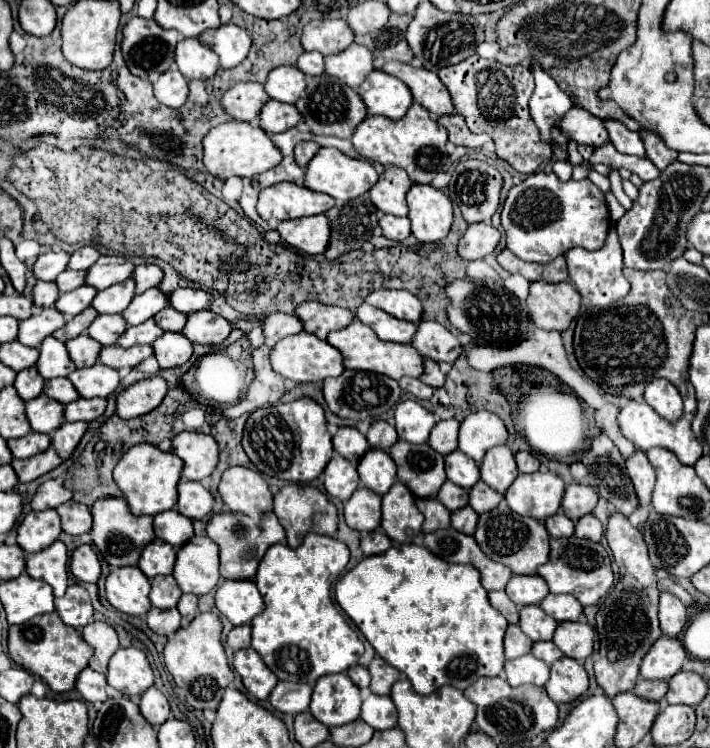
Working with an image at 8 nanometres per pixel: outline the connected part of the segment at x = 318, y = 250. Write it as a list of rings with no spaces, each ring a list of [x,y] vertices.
[[[325,214],[279,222],[277,232],[289,246],[307,254],[323,254],[329,248],[329,218]]]

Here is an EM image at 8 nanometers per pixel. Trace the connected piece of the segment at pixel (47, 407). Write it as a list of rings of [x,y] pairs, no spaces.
[[[45,394],[27,402],[27,418],[35,432],[43,432],[43,434],[55,432],[61,426],[61,422],[65,422],[63,412],[65,406]]]

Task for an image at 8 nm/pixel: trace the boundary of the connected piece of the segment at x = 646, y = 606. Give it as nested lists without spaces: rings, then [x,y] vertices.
[[[615,512],[609,518],[605,536],[619,566],[619,580],[609,590],[609,596],[605,596],[605,600],[599,604],[599,612],[595,616],[595,628],[601,640],[599,662],[595,662],[595,678],[605,694],[613,698],[619,692],[635,688],[639,680],[641,660],[661,636],[661,628],[657,628],[657,576],[655,568],[651,566],[643,534],[631,526],[623,514]]]

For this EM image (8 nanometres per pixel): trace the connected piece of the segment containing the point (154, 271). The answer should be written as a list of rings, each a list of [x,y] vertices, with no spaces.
[[[139,264],[133,272],[133,278],[137,282],[135,292],[141,294],[153,286],[159,286],[163,280],[163,270],[157,264]]]

